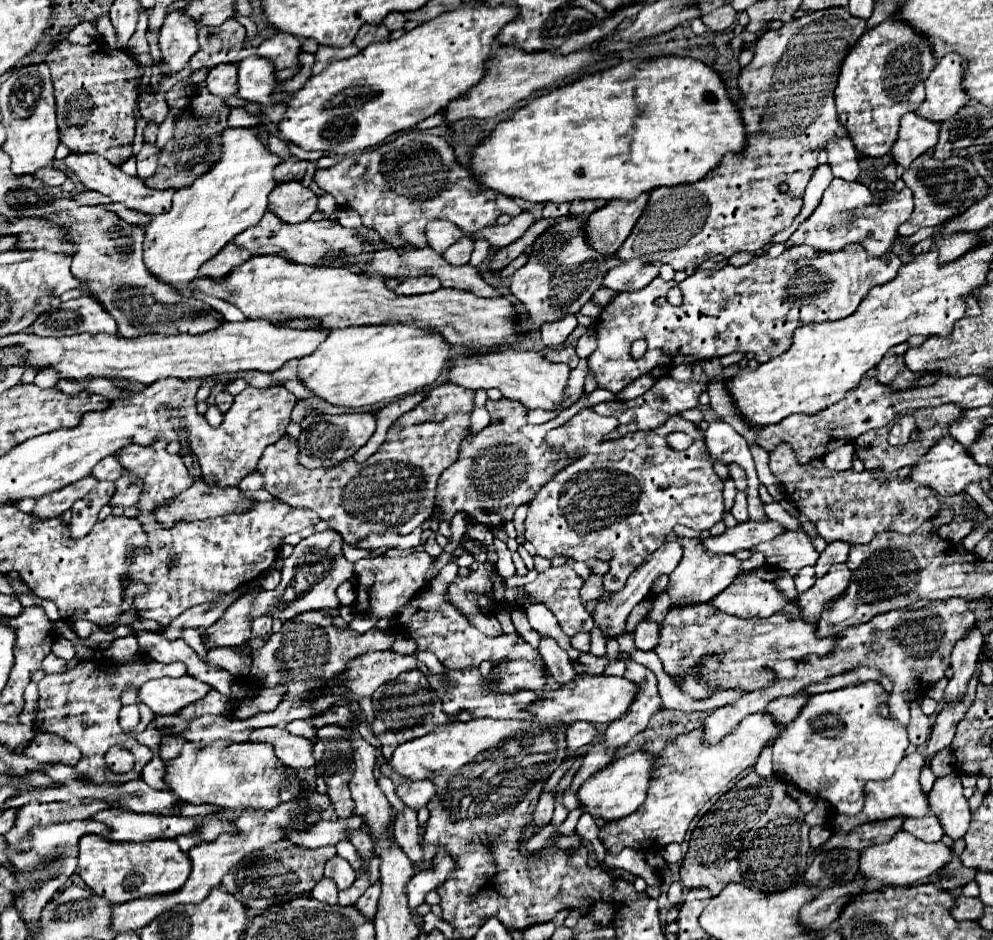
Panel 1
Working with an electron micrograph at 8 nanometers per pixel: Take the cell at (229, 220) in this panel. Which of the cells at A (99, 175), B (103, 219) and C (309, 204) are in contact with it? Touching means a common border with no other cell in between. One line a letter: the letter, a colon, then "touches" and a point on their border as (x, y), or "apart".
A: touches (169, 208)
B: touches (163, 280)
C: touches (269, 195)

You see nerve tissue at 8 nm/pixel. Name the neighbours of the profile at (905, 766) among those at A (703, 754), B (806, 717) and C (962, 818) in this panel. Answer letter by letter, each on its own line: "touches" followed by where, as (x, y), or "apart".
A: apart
B: touches (864, 791)
C: touches (929, 802)

